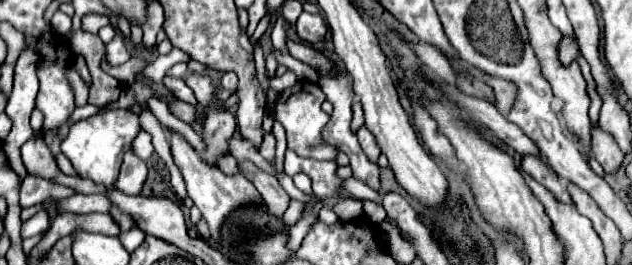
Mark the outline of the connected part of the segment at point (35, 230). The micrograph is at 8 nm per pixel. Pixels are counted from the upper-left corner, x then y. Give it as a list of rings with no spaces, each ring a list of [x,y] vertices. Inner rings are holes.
[[[37,212],[33,218],[29,218],[27,222],[23,222],[21,226],[21,238],[29,238],[29,236],[35,236],[43,230],[47,230],[49,226],[49,218],[47,218],[47,212]]]

